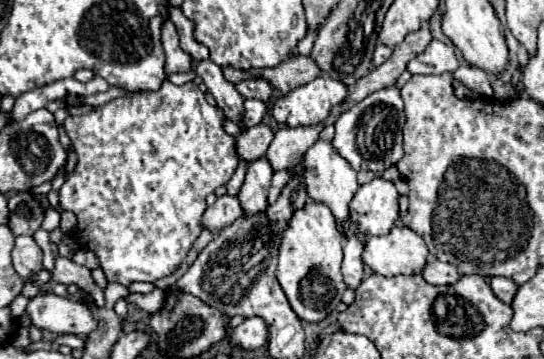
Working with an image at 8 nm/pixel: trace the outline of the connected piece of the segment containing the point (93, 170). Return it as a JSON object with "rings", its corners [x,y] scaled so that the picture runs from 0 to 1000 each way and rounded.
{"rings":[[[303,226],[296,237],[296,248],[289,253],[263,253],[263,259],[248,259],[241,270],[219,270],[219,276],[208,276],[186,298],[178,298],[171,315],[156,315],[156,320],[145,320],[145,326],[123,326],[116,354],[123,365],[123,376],[131,382],[134,393],[134,409],[138,409],[138,426],[142,426],[142,460],[138,471],[131,476],[131,487],[119,499],[116,521],[108,526],[108,582],[116,588],[134,588],[142,599],[142,632],[134,643],[134,666],[138,677],[149,682],[149,694],[160,694],[160,699],[171,699],[193,755],[193,772],[197,783],[215,783],[222,794],[237,794],[244,783],[289,783],[311,760],[318,760],[318,749],[340,721],[344,699],[351,694],[351,682],[358,677],[358,666],[366,660],[369,649],[369,604],[381,582],[381,565],[377,565],[377,549],[384,538],[392,538],[403,515],[414,515],[436,460],[439,460],[439,443],[436,443],[436,426],[432,426],[432,382],[417,376],[410,365],[410,337],[414,337],[414,315],[399,298],[399,292],[384,292],[377,281],[377,265],[373,253],[351,226],[351,231],[340,231],[333,242]]]}

